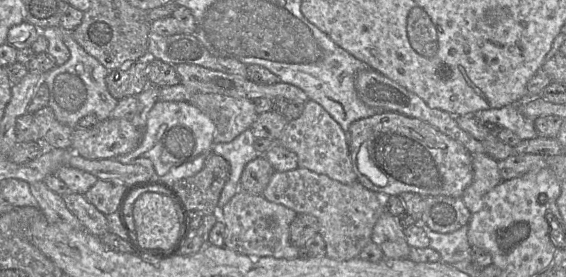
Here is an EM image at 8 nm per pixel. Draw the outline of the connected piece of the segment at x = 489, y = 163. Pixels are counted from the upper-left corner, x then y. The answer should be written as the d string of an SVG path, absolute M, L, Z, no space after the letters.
M486 153L472 154L474 177L464 190L462 200L472 213L480 206L483 197L501 183L498 162Z

